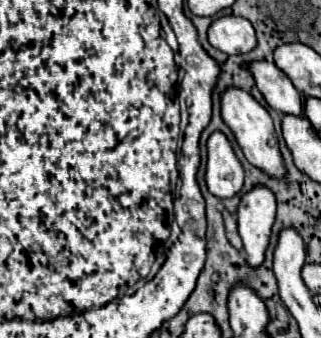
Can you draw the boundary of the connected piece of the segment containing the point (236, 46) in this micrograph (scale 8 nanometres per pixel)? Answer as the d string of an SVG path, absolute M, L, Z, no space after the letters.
M239 16L217 18L209 28L209 42L225 54L245 54L257 46L251 22Z

